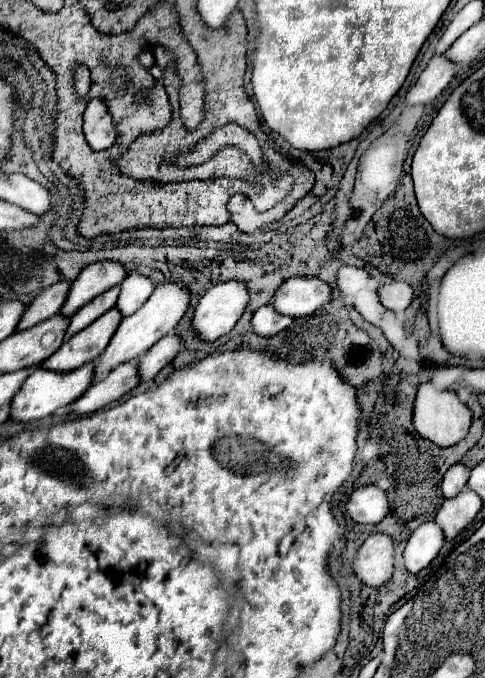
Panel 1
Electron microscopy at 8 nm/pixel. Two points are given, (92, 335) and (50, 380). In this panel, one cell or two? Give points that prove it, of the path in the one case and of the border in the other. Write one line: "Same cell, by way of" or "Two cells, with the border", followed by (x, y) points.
Two cells, with the border (42, 367), (47, 370), (55, 370), (55, 372), (70, 372), (87, 362), (95, 361)

